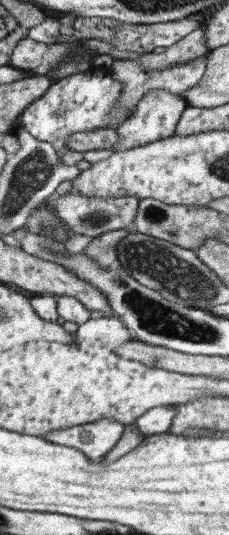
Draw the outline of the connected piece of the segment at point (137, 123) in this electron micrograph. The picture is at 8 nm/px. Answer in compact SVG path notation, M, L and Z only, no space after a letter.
M147 91L137 101L131 114L116 127L117 134L119 135L119 142L113 145L113 147L110 147L110 150L127 150L172 135L178 118L185 106L186 103L182 97L171 94L169 91Z

